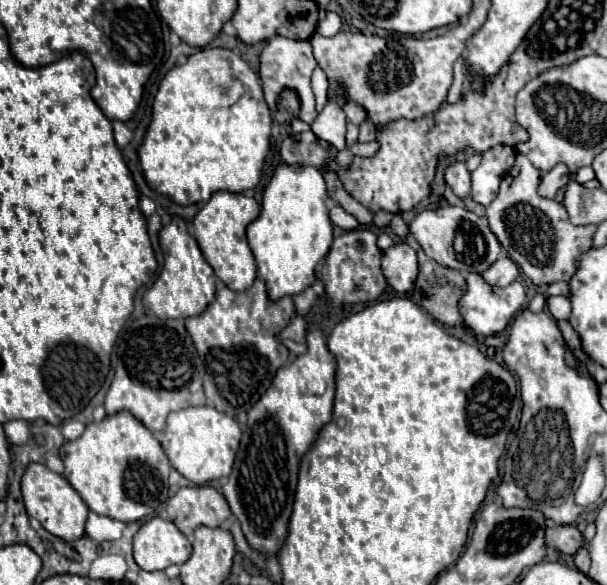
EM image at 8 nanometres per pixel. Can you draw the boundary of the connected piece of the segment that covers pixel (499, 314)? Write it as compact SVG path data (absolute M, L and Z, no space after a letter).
M469 275L467 277L467 293L461 297L461 315L463 315L463 321L465 325L475 331L477 335L483 335L483 337L489 337L489 335L495 335L495 333L501 333L507 329L507 325L515 319L517 311L527 303L527 295L525 295L525 289L519 281L511 283L509 287L505 289L499 289L499 287L491 287L483 281L481 275Z

